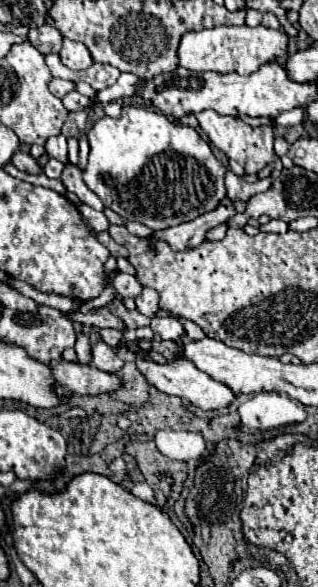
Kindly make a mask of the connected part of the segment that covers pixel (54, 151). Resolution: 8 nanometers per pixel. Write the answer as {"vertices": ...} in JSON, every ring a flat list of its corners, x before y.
{"vertices":[[57,134,57,136,51,136,47,142,45,142,45,150,49,156,57,158,59,162,63,162,67,166,67,138,63,134]]}

